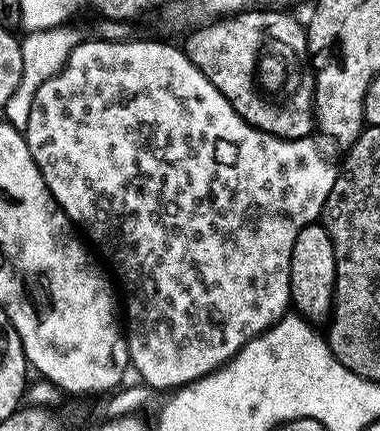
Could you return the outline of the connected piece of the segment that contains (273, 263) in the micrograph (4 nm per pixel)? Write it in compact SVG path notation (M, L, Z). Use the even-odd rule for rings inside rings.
M84 40L73 48L63 70L37 88L25 137L49 192L59 207L71 217L72 223L78 229L80 226L91 237L92 244L107 257L108 264L115 269L123 285L123 302L127 305L125 337L130 365L144 378L142 381L148 387L151 385L155 390L171 392L180 386L190 386L218 370L224 362L231 361L249 339L256 338L288 313L292 305L293 244L297 244L297 236L305 223L320 221L329 192L333 192L337 170L327 163L314 137L278 138L249 125L233 108L233 104L229 104L227 97L188 60L180 47L178 50L173 46L175 44L167 40L137 41Z

